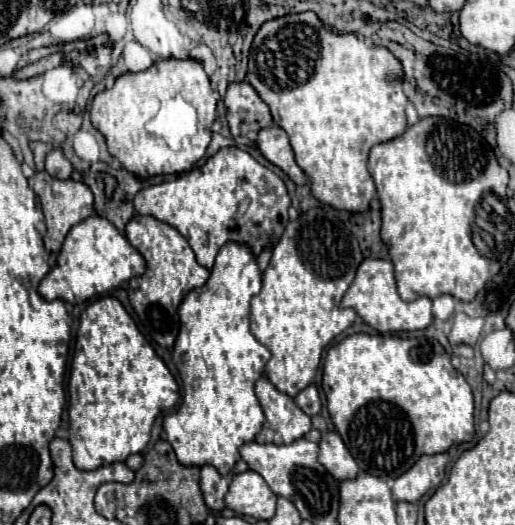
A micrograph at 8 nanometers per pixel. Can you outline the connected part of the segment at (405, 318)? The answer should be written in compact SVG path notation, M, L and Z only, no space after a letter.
M373 258L363 260L357 268L357 276L355 276L353 284L349 286L347 294L341 300L341 306L343 308L353 308L363 318L365 324L369 324L371 328L375 328L381 334L423 330L433 320L429 298L421 296L421 298L417 298L409 304L399 298L395 278L393 278L393 264L389 260L373 260Z

